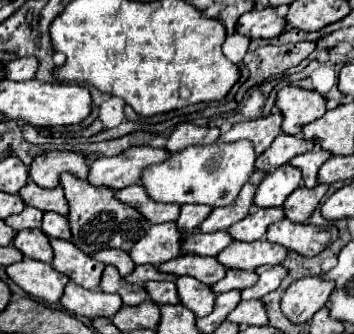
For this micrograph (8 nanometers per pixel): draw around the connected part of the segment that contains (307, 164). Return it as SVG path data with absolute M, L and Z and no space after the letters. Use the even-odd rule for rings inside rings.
M316 148L316 150L310 150L310 152L306 152L306 154L296 156L290 164L294 164L296 168L300 168L304 186L306 186L306 188L314 188L314 186L318 186L318 170L320 170L320 166L322 166L330 156L332 156L332 154L330 154L328 150Z

